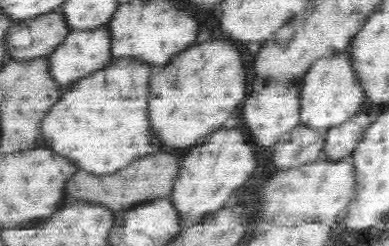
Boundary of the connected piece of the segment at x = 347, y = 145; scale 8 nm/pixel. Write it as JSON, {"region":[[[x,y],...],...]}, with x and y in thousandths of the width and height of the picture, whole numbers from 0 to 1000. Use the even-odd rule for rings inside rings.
{"region":[[[920,451],[884,500],[830,537],[833,589],[823,614],[825,646],[874,654],[900,634],[936,561],[954,500],[956,484],[946,463]]]}

